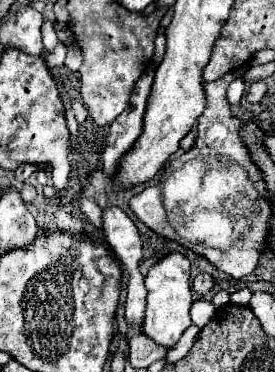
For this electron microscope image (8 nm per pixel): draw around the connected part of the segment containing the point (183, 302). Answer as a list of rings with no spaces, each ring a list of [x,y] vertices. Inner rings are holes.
[[[170,253],[150,267],[144,283],[148,289],[148,305],[146,305],[142,331],[150,339],[154,339],[158,345],[170,349],[178,343],[182,333],[192,325],[190,307],[194,299],[192,299],[192,287],[190,287],[190,261],[180,253]]]

